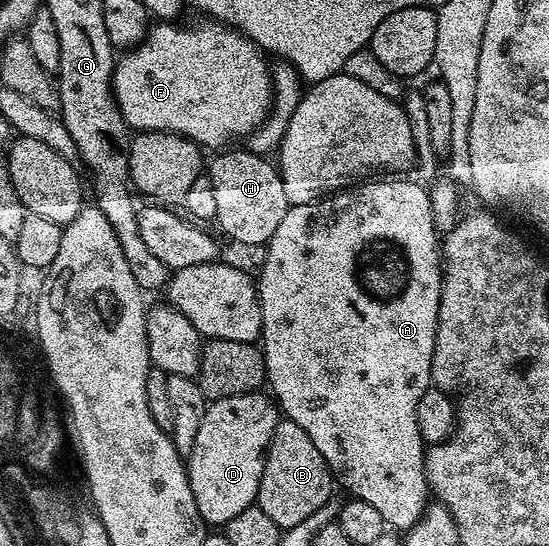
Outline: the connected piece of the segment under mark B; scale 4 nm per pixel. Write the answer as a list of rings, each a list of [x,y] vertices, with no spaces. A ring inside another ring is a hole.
[[[280,418],[267,446],[267,456],[263,458],[257,500],[261,513],[266,513],[273,520],[273,525],[280,529],[301,525],[305,517],[313,517],[317,509],[332,502],[331,483],[333,484],[333,476],[325,457],[321,457],[321,452],[317,445],[313,445],[309,433],[305,433],[305,429],[301,429],[301,425],[291,419]]]

